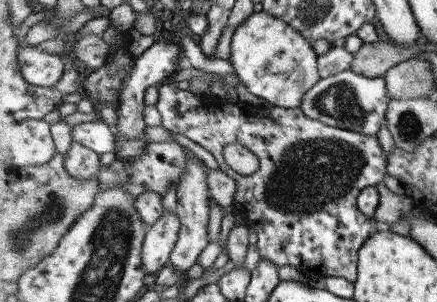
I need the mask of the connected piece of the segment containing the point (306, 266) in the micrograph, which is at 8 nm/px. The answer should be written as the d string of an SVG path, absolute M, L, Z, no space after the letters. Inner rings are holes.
M174 82L165 83L161 87L156 106L164 128L182 134L204 147L213 155L219 169L237 182L235 210L243 215L247 226L253 231L262 259L272 259L278 268L284 264L292 265L301 274L310 277L345 278L356 284L360 249L376 234L380 224L360 210L359 196L364 189L382 182L384 176L388 175L389 158L377 137L360 131L344 130L343 127L328 126L310 118L301 107L256 107L244 102L229 104L180 90ZM236 142L258 156L260 169L256 173L250 176L240 174L224 161L224 148Z

